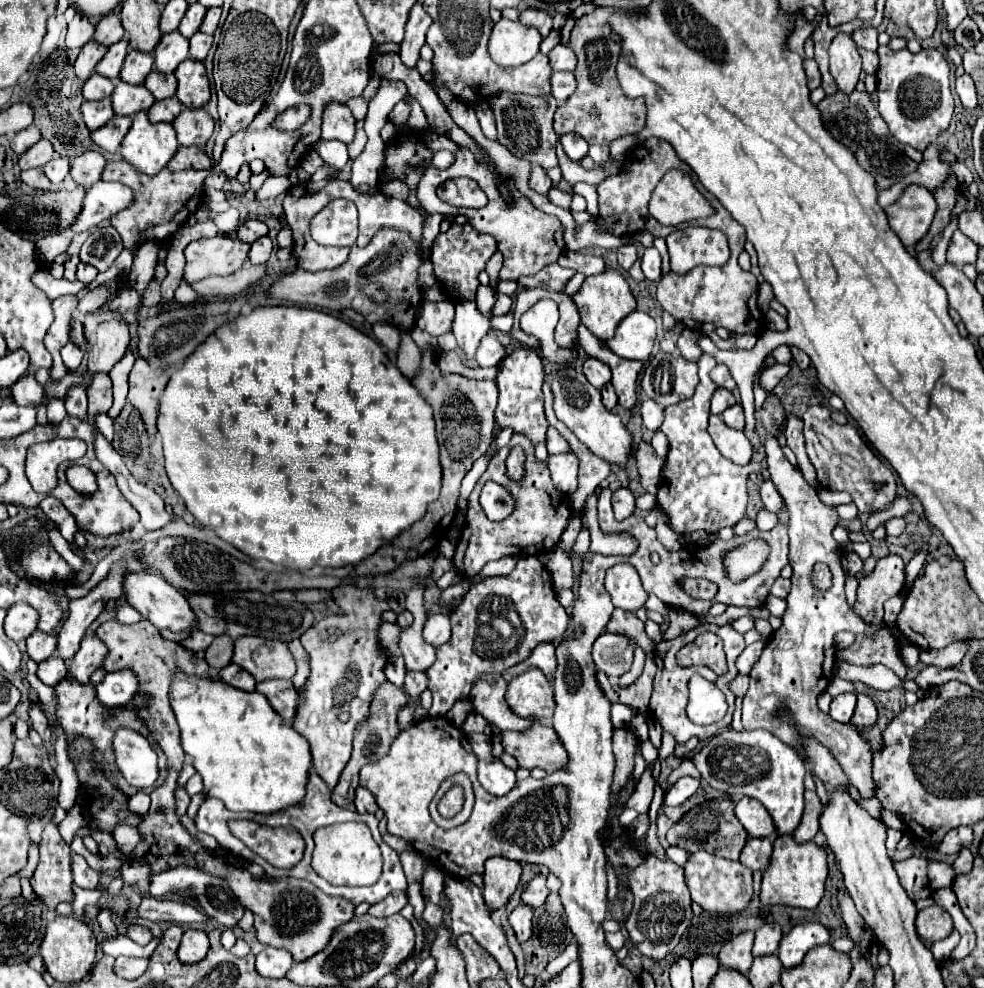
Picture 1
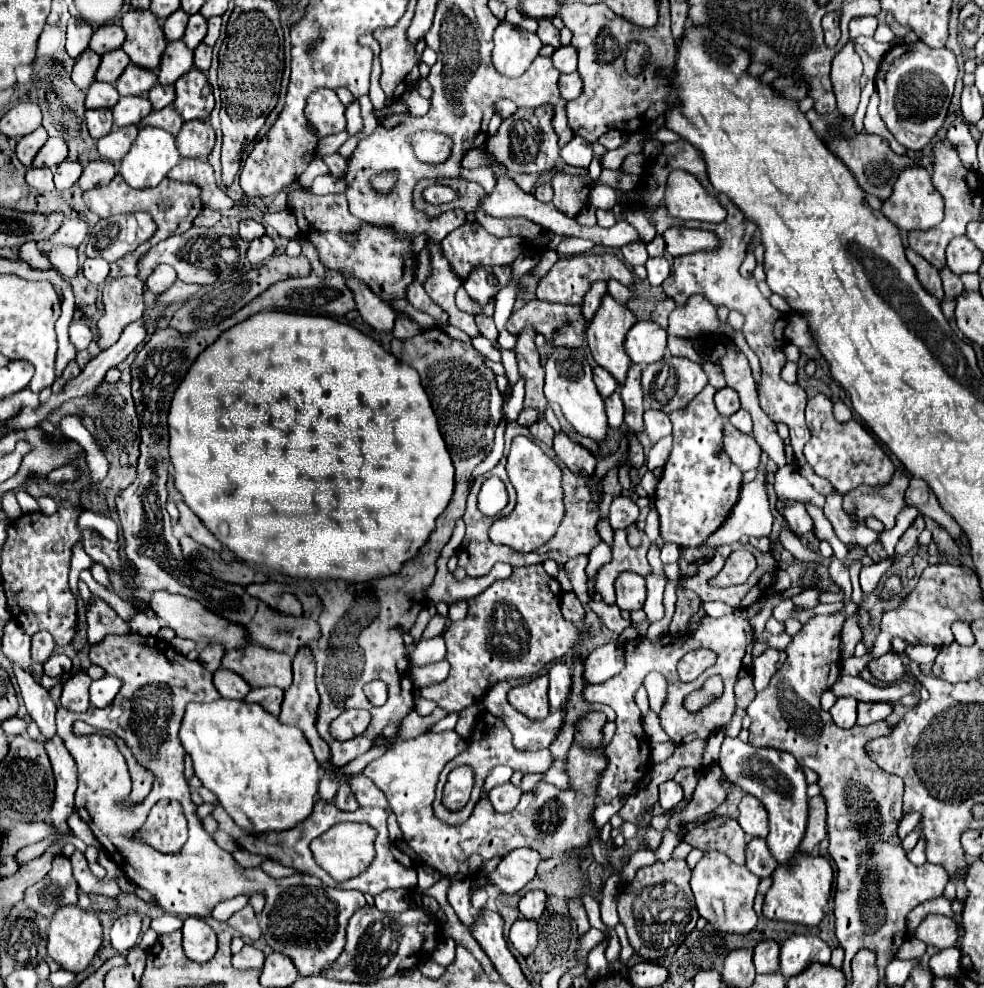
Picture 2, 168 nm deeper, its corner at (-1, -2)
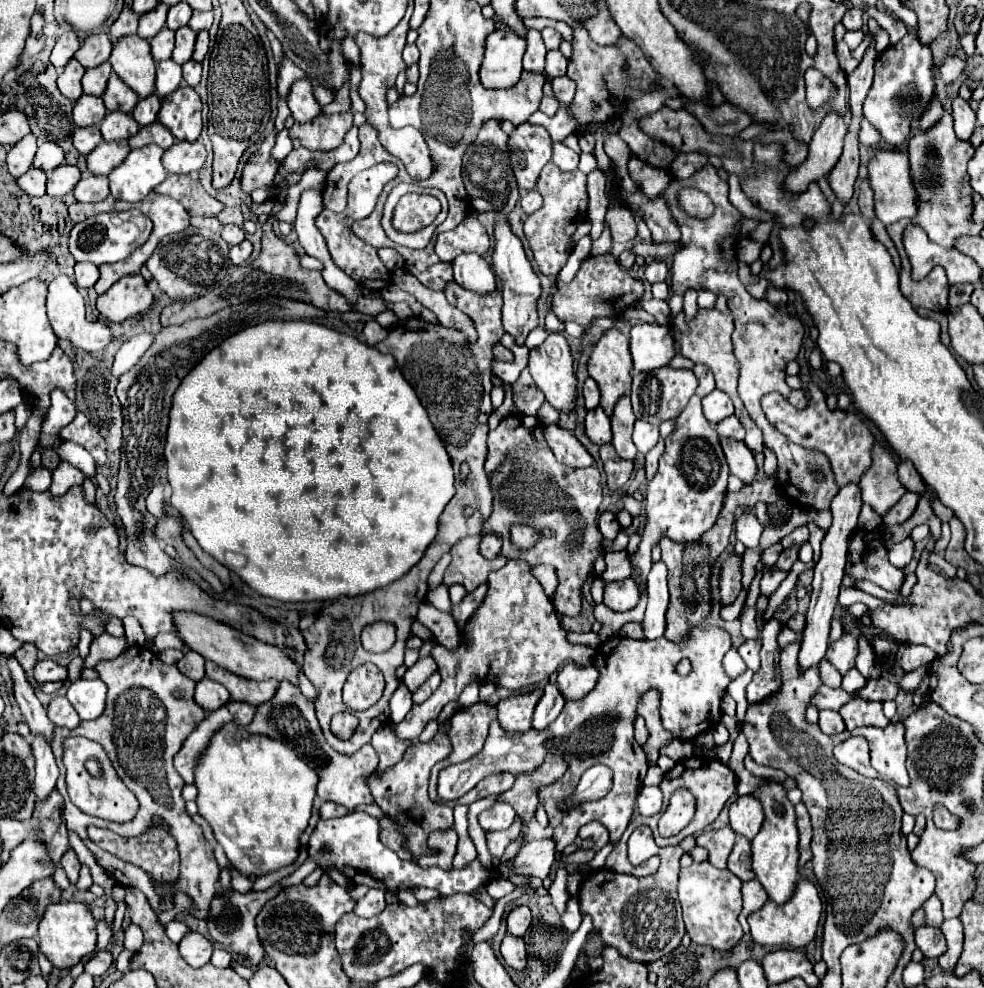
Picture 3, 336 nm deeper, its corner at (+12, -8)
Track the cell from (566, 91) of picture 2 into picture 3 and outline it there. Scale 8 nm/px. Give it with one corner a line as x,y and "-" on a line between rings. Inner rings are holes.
567,75
565,77
555,77
555,79
551,79
551,85
553,85
555,97
561,103
569,105
573,101
573,97
575,97
575,81
573,79
569,79

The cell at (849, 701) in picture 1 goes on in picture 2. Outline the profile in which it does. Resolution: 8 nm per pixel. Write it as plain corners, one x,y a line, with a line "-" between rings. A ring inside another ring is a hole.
838,697
834,707
830,709
830,715
834,723
838,723
842,729
850,729
856,723
856,699
852,697

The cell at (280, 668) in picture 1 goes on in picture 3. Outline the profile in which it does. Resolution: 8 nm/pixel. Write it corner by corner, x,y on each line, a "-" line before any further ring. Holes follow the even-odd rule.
211,661
205,663
205,671
209,679
221,683
231,693
231,701
243,701
249,705
261,705
269,701
279,685
275,679
251,681
245,677
235,677
233,673
227,673
227,669
219,669
219,665

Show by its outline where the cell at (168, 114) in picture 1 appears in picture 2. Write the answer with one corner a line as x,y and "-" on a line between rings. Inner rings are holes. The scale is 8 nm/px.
168,105
168,107
164,107
164,109
158,109
158,111
152,111
150,115
146,115
146,117
138,123
138,127
144,127
144,125
160,127
160,129
176,135
176,133
180,131
182,123
184,123
184,119
178,115
178,111
176,111
172,105

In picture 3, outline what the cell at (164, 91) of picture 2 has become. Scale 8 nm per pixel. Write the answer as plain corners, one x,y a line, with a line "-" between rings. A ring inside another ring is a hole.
151,95
151,97
141,99
141,101
137,103
137,107
133,109
131,115
133,115
135,121
139,123
139,127
147,127
147,125
151,125
151,123
157,121
159,109
161,109
159,97
157,97
157,95

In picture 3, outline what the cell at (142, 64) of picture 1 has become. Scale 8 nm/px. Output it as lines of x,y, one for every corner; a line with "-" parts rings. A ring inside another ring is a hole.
115,73
109,79
109,85
103,93
103,101
107,111
123,111
123,113
131,113
139,101
137,93
133,89
129,89
129,85
125,85

